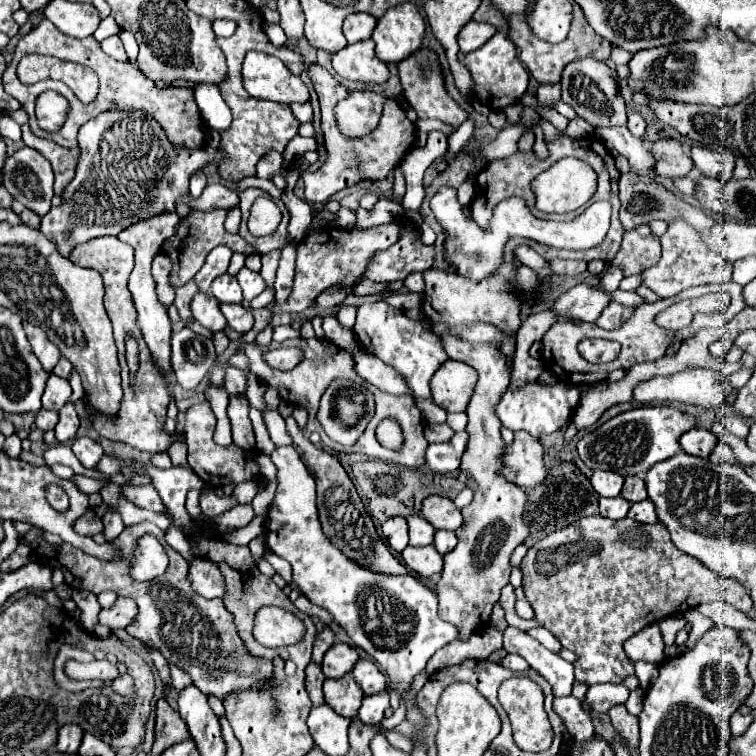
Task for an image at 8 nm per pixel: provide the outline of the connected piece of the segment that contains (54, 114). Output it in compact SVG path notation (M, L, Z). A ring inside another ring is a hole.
M48 91L42 93L36 99L36 117L38 117L38 125L44 131L54 133L56 129L60 129L60 125L64 125L66 117L68 117L68 101L66 97L62 97L56 91Z

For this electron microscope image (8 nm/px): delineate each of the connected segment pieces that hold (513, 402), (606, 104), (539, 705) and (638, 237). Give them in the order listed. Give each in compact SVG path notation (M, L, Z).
M558 381L552 387L542 387L538 383L530 383L526 387L522 387L520 391L506 391L498 405L496 405L496 417L500 419L502 427L518 431L524 429L528 433L532 433L534 437L540 437L544 433L554 433L560 427L564 427L568 423L568 417L572 415L572 411L578 405L578 387L576 385L564 385L562 381Z
M584 57L582 61L572 61L564 67L562 79L562 101L568 103L578 117L586 119L592 127L598 125L626 125L626 107L622 97L618 97L618 85L614 79L614 71L604 63L592 57Z
M512 677L504 681L500 687L500 703L510 717L514 741L522 751L546 751L550 747L552 725L544 711L544 695L534 681L530 681L528 677Z
M644 223L624 233L622 247L618 249L612 265L620 267L624 275L642 273L660 261L661 251L660 239L652 233L650 225Z

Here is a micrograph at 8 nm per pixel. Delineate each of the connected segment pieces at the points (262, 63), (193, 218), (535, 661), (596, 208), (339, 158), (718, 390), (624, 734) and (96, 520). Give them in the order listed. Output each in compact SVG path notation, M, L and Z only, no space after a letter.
M250 51L242 65L244 89L256 99L280 103L308 101L308 89L278 57Z
M192 209L190 215L180 221L180 225L178 225L178 235L172 237L170 241L166 241L166 243L162 245L162 251L172 259L172 265L174 265L174 269L172 269L172 273L170 273L170 283L172 283L174 287L180 287L180 285L188 283L188 281L200 271L200 267L202 267L204 261L206 261L206 255L208 255L216 245L228 245L232 251L240 251L240 253L246 253L246 255L256 253L256 249L250 247L248 243L244 243L242 237L230 235L230 233L224 229L224 219L226 219L226 211L202 213L202 211Z
M514 627L504 629L504 649L508 653L516 653L524 657L532 669L536 669L550 685L554 697L568 697L574 685L574 669L572 663L564 661L560 655L554 655L546 647L542 647L528 633L522 633Z
M444 185L436 191L436 195L430 199L430 209L436 215L438 223L444 227L446 233L446 261L452 263L458 273L470 277L470 279L484 279L490 275L500 263L502 263L502 247L508 237L520 235L534 239L538 243L553 247L563 247L568 250L586 250L600 245L604 241L606 231L610 227L610 205L606 201L592 203L582 215L576 217L576 223L560 223L560 221L546 221L534 217L524 199L510 197L496 205L490 220L489 230L480 229L478 225L466 225L464 207L458 203L456 189L450 185Z
M318 63L308 65L308 77L318 93L320 109L322 109L322 135L324 135L324 147L326 147L326 161L324 165L314 171L314 173L302 173L304 185L306 185L306 199L318 205L324 205L334 193L352 187L360 181L384 181L392 169L400 165L404 155L414 147L416 143L416 127L414 123L406 117L404 107L396 99L388 99L384 103L384 111L380 117L378 127L362 137L362 139L346 139L336 123L334 117L334 107L348 97L348 89L338 83L324 67Z
M690 369L680 371L666 377L652 377L648 381L642 381L634 387L632 399L638 403L654 403L654 401L680 401L680 403L692 403L702 407L718 407L726 401L726 395L730 393L730 383L724 375L712 371L712 369Z
M616 705L614 709L610 709L608 715L622 743L628 745L630 749L636 749L638 747L638 717L630 715L626 705Z
M88 509L82 517L78 517L76 521L74 521L74 531L76 533L80 533L80 535L88 535L88 537L92 537L92 535L96 535L96 533L102 533L102 519L96 515L96 509Z

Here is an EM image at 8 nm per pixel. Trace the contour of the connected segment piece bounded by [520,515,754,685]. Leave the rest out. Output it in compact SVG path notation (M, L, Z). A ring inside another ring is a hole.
M600 515L582 517L530 547L520 563L520 569L524 573L522 587L536 613L534 617L562 643L562 647L578 655L578 661L574 663L576 681L588 685L622 683L626 677L634 675L634 665L624 655L624 641L654 621L676 615L678 611L684 613L710 601L724 601L742 613L750 613L754 607L750 595L738 581L718 579L700 561L680 553L680 549L672 545L664 525L642 525L628 517L620 521Z

